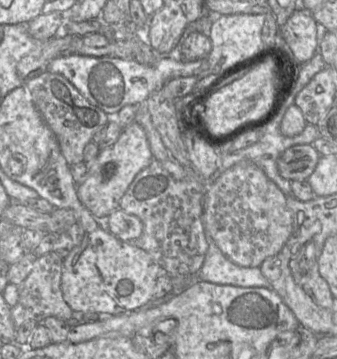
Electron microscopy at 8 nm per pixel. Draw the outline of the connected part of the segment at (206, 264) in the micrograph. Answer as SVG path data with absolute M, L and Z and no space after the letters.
M208 238L208 250L196 279L218 285L271 288L260 267L242 267L229 260Z

